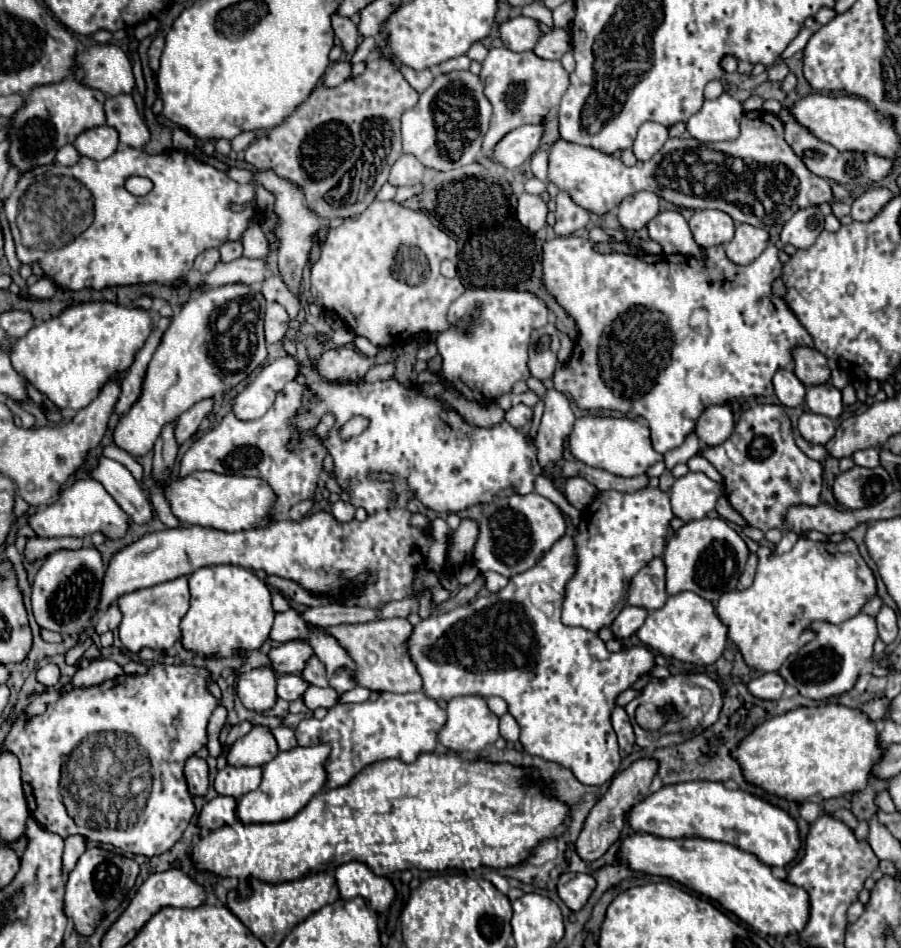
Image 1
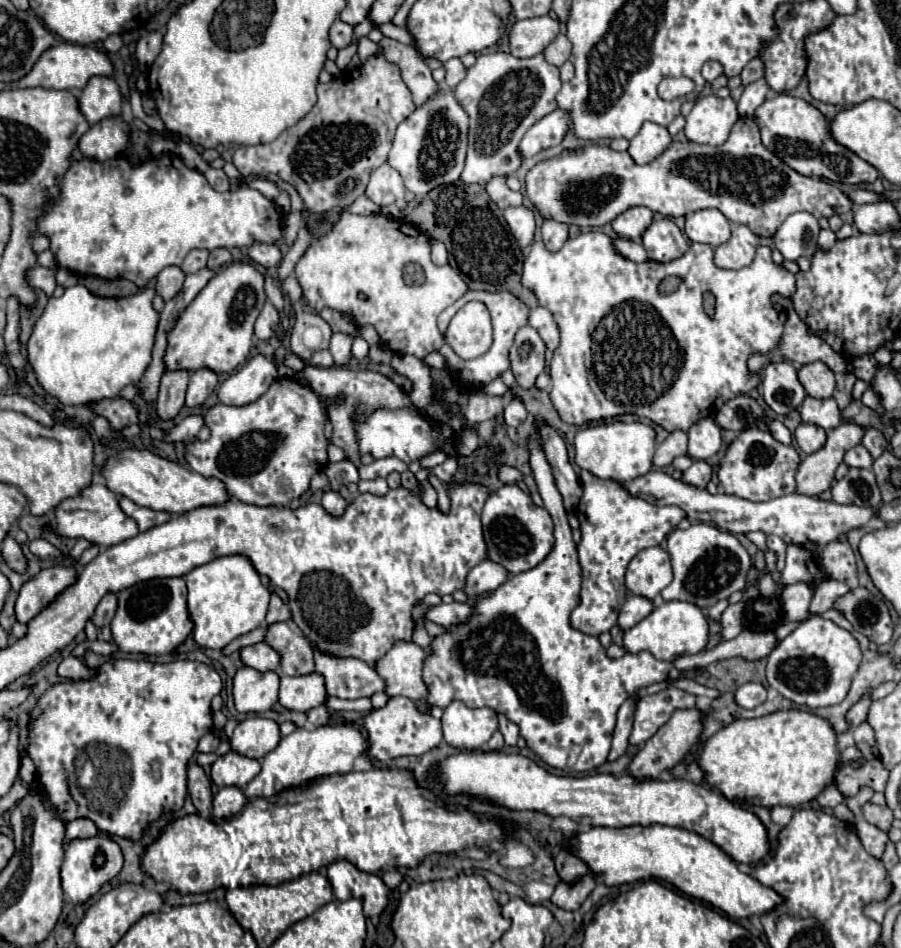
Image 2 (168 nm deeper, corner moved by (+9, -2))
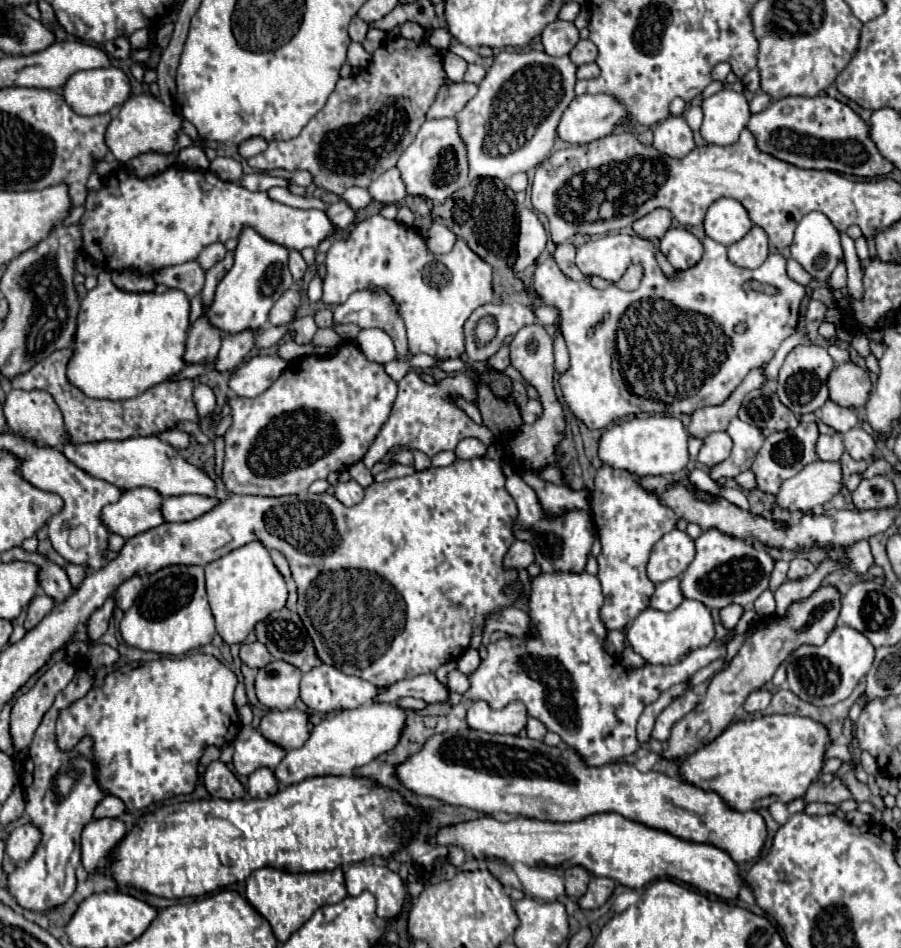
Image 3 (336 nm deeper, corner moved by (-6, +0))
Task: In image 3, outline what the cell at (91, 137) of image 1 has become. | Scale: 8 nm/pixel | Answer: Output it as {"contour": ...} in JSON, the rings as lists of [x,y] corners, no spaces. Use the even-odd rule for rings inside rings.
{"contour":[[[138,94],[130,96],[116,118],[112,118],[108,130],[106,130],[106,144],[114,158],[122,164],[132,160],[134,156],[146,154],[146,152],[160,152],[160,154],[172,154],[176,148],[178,132],[182,128],[182,118],[176,112],[176,108],[164,106],[156,96],[152,94]]]}

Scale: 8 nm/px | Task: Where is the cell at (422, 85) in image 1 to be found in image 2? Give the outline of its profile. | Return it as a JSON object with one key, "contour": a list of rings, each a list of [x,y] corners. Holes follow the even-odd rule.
{"contour":[[[383,38],[379,42],[377,54],[381,54],[387,62],[399,66],[401,78],[405,86],[411,90],[413,102],[417,106],[421,106],[439,88],[439,84],[431,78],[431,68],[425,64],[423,58],[419,58],[413,46],[401,44],[391,38]]]}

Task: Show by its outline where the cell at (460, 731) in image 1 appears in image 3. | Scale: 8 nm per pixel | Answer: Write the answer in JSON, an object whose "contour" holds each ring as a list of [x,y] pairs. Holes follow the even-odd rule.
{"contour":[[[480,700],[470,706],[466,716],[470,728],[494,734],[518,734],[526,726],[526,720],[528,712],[518,700],[500,710],[494,710],[490,704],[484,704],[484,700]]]}

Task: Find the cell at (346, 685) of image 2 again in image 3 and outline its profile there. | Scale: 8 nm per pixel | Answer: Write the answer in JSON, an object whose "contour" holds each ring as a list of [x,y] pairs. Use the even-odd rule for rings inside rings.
{"contour":[[[422,674],[422,676],[414,676],[410,680],[400,680],[400,682],[388,686],[388,690],[378,694],[376,700],[396,702],[402,696],[414,696],[414,698],[426,700],[428,704],[436,704],[436,702],[446,702],[450,698],[450,692],[448,692],[448,686],[438,682],[434,674]]]}

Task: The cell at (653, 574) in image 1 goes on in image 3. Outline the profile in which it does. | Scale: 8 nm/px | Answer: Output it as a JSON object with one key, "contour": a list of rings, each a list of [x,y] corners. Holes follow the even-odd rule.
{"contour":[[[674,528],[654,544],[648,562],[648,578],[654,584],[660,584],[680,576],[692,562],[694,554],[694,540],[684,530]]]}

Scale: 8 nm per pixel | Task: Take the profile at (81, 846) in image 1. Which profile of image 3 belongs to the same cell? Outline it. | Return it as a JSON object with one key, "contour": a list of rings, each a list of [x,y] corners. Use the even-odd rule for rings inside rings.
{"contour":[[[108,794],[94,810],[94,818],[120,818],[124,814],[126,806],[120,798]]]}

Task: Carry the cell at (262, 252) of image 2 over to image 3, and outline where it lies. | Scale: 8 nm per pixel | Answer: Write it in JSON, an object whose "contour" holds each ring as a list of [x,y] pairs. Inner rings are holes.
{"contour":[[[292,250],[292,252],[290,252],[290,262],[288,262],[288,266],[290,266],[290,272],[292,272],[294,280],[302,280],[304,274],[306,274],[306,270],[308,270],[308,266],[306,266],[306,262],[304,262],[304,258],[300,256],[298,250]]]}

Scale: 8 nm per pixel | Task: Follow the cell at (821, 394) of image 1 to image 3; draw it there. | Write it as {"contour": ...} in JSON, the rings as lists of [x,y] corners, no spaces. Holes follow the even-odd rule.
{"contour":[[[828,400],[828,402],[824,404],[824,408],[818,410],[818,418],[820,418],[826,426],[834,428],[834,430],[840,432],[840,434],[846,434],[850,428],[854,428],[854,426],[858,424],[856,412],[854,412],[852,408],[842,408],[842,406],[834,404],[832,400]]]}

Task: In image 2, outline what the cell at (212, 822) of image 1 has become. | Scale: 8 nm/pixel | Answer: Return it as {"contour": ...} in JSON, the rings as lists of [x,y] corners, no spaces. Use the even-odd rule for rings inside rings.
{"contour":[[[235,786],[221,788],[217,792],[217,796],[213,798],[213,818],[225,820],[225,818],[237,814],[245,804],[247,804],[247,798],[241,788],[235,788]]]}

